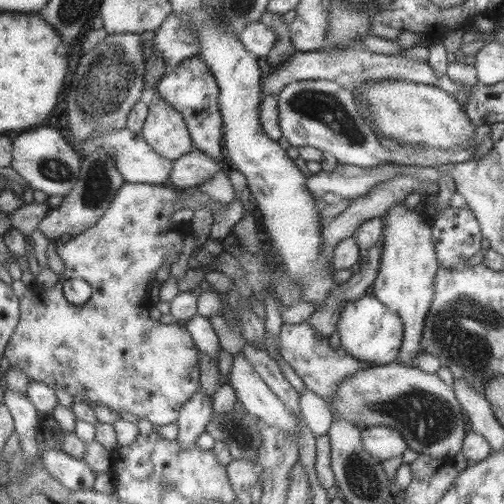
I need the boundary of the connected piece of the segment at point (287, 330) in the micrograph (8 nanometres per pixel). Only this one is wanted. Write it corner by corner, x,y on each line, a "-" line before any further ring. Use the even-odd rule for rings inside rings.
306,321
298,324
282,323
278,345
279,354
283,361
303,381
306,389
319,396
326,403
334,396
334,389
340,380
357,370
368,367
355,358
345,355
341,348
332,350
329,347
328,338
321,339
313,331
313,328
307,325

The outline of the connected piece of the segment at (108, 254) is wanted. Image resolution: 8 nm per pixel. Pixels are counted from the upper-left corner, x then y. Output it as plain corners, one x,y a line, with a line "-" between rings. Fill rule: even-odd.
123,183
117,193
113,195
113,199
109,203
109,206
103,211
101,218
97,220
94,225
84,230
79,234
69,236
67,239
59,239
55,241
55,252
58,254
58,258
61,258
64,262
65,270
59,276
59,284
55,287
43,287
38,290
34,285
28,287
28,290
23,297
20,298
21,318
20,325
17,326
16,334
12,335
12,340
9,342
8,349
6,350
5,357
9,361
9,369
21,370
25,372
30,381
38,381
51,385
54,390
64,390
71,397
80,397
84,399
84,404
89,407
95,407
96,405
106,406
111,412
117,413
119,416
121,413
129,413
137,419
145,419
153,426
161,426
164,424
171,424
176,422
181,409
181,406
191,399
191,396
199,388
199,356
200,351
195,347
189,332
184,328
184,325
178,325
173,322
171,327
161,323
158,320
152,320
149,317
149,308
154,303
147,295
147,289
149,289
149,283
154,278
154,274
159,266
165,266
169,264
168,255
172,253
179,254
183,245
183,239
185,236
191,234
191,228
189,222
183,222
178,224
171,220
173,214
173,205
175,203
175,192
173,187
166,185
153,185
147,183
-
72,278
81,278
85,280
90,288
91,294
87,301
81,305
74,305
65,298
63,294
63,282

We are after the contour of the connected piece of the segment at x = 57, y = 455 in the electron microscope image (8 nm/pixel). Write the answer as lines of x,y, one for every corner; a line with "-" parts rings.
45,449
41,454
46,472
69,490
93,489
94,473
82,462
61,449

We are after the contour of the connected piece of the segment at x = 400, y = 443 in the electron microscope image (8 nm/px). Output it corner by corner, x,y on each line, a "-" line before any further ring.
371,426
360,429
361,444
377,461
383,462
387,458
399,458
408,449
405,438
387,426

